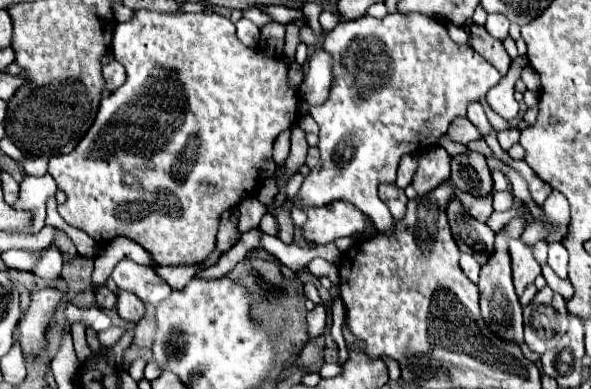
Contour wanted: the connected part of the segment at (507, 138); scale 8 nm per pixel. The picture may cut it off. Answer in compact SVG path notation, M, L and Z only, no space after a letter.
M511 128L511 130L497 132L497 140L499 140L499 146L503 146L503 150L507 152L515 142L519 142L519 130Z

